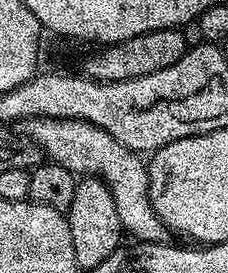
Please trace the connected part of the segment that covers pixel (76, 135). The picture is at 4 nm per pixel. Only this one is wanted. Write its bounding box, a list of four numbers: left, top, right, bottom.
[24,117,171,243]

